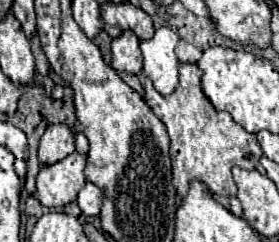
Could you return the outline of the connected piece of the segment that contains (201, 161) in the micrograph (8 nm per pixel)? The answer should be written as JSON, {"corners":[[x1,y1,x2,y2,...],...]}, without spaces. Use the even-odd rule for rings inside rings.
{"corners":[[180,63,180,83,176,91,168,97,162,97,158,91,154,91,150,79,146,79,144,73,138,75,144,91,146,91,146,103,154,111,154,115,166,125,170,135,170,157,172,157,172,173,174,173,174,185,178,189,178,195,184,197,188,193,190,181,200,181,208,187,212,195,224,195,234,197,236,195,236,183,232,179,230,169,234,165,242,169,254,169,262,157,260,143,256,141,256,135,244,131,234,123,234,119,226,111,216,111,212,103,204,97,200,87,202,71,198,71,198,65,194,63]]}

